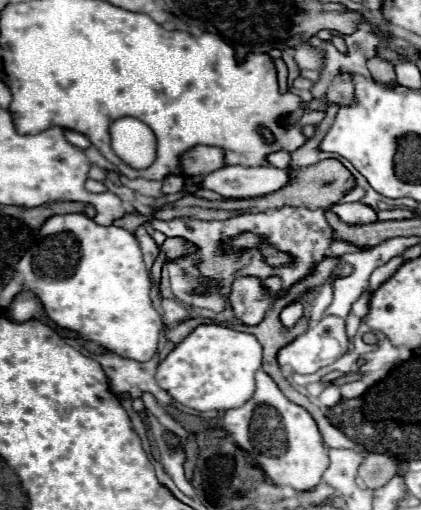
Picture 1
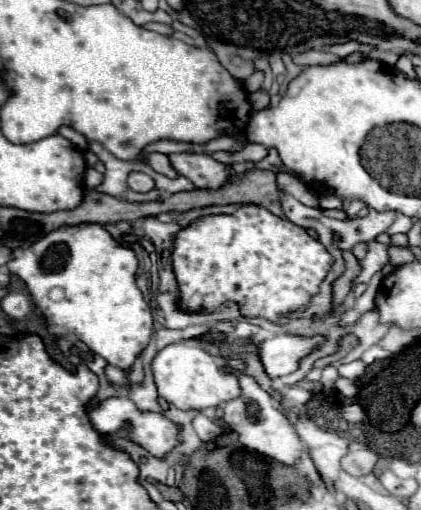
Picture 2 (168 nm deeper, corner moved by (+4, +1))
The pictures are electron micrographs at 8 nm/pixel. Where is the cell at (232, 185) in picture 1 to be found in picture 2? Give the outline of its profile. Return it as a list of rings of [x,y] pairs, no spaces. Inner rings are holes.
[[[172,153],[168,155],[176,173],[190,179],[200,189],[218,189],[230,179],[230,171],[210,155],[196,153]]]

